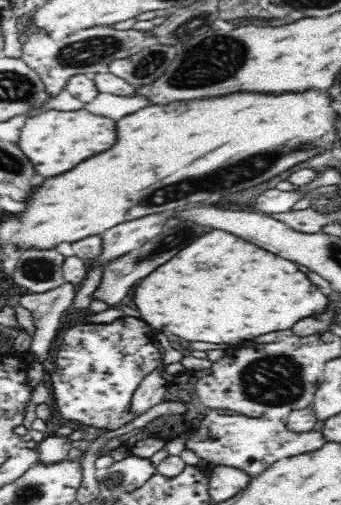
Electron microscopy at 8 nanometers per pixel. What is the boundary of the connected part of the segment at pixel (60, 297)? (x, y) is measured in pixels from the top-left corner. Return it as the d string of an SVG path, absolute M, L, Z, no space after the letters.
M65 281L44 293L33 292L20 297L20 305L28 309L33 317L35 333L29 351L35 353L39 359L37 362L43 363L48 357L52 341L63 325L62 313L67 312L76 293L75 285Z

